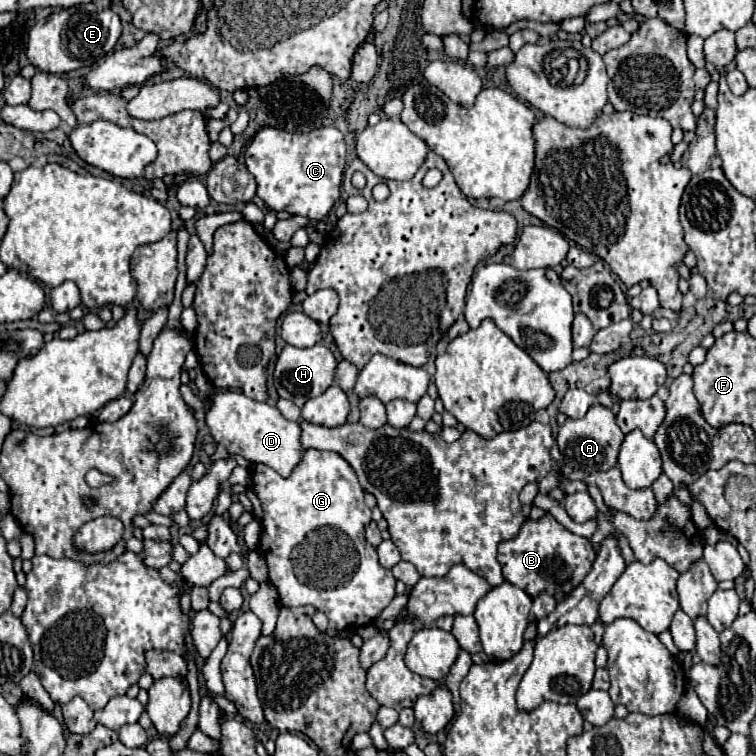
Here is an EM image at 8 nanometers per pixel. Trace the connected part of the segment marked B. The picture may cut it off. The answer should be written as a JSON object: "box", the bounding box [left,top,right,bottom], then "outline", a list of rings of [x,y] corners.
{"box":[498,512,598,602],"outline":[[[550,512],[538,520],[528,518],[514,538],[498,544],[498,562],[502,564],[504,580],[522,588],[530,598],[548,592],[556,598],[556,602],[562,602],[584,582],[596,556],[598,554],[590,540],[568,532]]]}

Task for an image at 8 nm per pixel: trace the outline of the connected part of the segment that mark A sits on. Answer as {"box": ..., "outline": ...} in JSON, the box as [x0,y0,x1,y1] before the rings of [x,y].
{"box":[556,404,622,472],"outline":[[[594,404],[590,406],[588,414],[580,420],[566,418],[566,422],[560,426],[556,444],[562,454],[562,462],[572,468],[572,470],[584,470],[584,472],[594,472],[594,470],[608,470],[610,466],[616,466],[618,458],[618,446],[622,444],[622,430],[616,424],[616,416],[612,414],[610,408]]]}

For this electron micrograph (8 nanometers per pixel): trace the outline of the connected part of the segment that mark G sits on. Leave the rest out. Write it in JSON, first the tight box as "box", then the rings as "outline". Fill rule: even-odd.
{"box":[252,448,396,630],"outline":[[[308,448],[302,452],[302,458],[298,462],[298,466],[292,470],[292,474],[288,478],[280,476],[274,468],[266,466],[266,464],[256,464],[254,470],[252,470],[252,490],[254,494],[260,498],[260,504],[262,504],[262,532],[260,532],[260,542],[258,542],[258,552],[264,554],[264,560],[268,564],[268,580],[272,582],[272,586],[276,588],[278,592],[278,598],[280,598],[280,604],[282,606],[308,606],[312,604],[316,610],[324,612],[328,622],[330,622],[330,628],[332,630],[344,630],[348,626],[364,626],[368,622],[372,622],[388,604],[390,600],[396,596],[396,590],[394,590],[394,584],[396,584],[396,578],[392,576],[392,572],[388,568],[382,568],[380,562],[378,562],[378,554],[376,554],[376,548],[372,544],[366,542],[364,538],[364,528],[370,524],[370,508],[364,504],[364,488],[360,486],[358,482],[358,476],[356,472],[352,470],[352,466],[336,452],[326,452],[326,450],[314,450],[314,448]]]}

